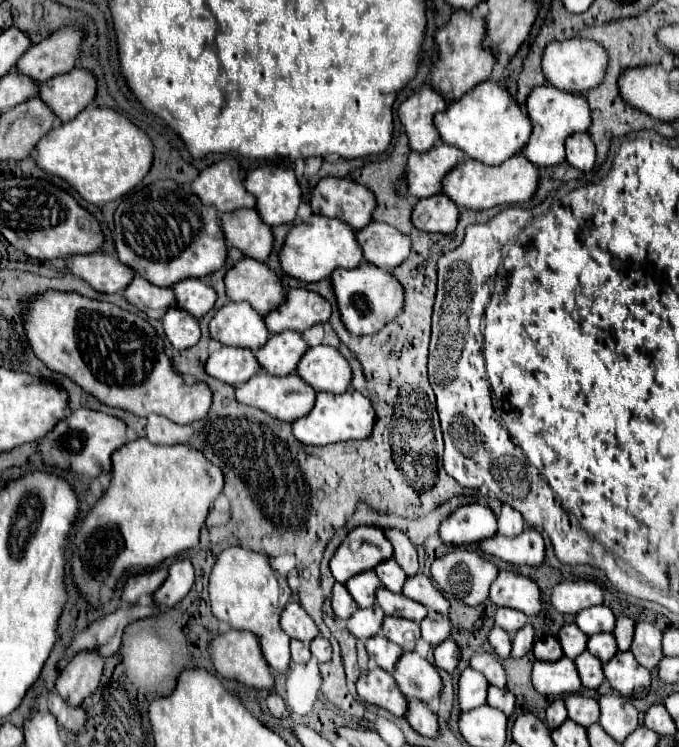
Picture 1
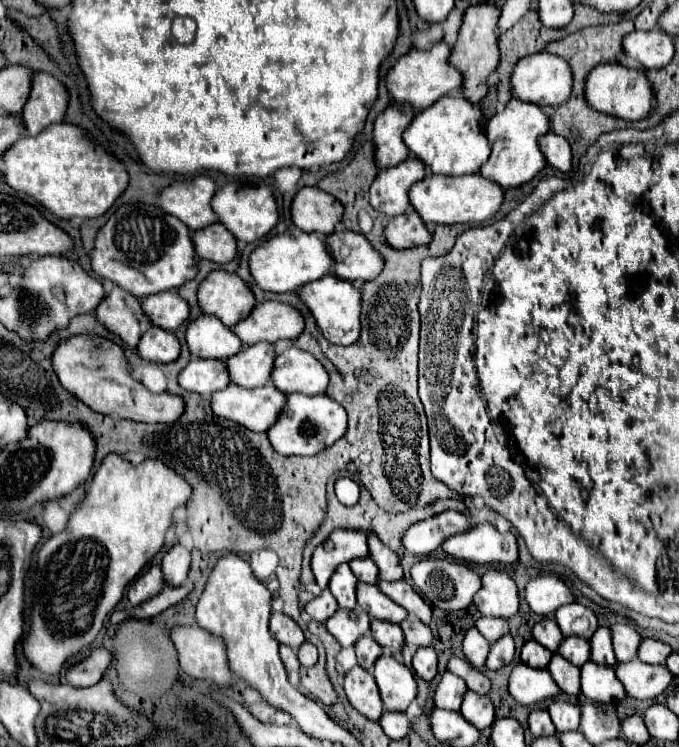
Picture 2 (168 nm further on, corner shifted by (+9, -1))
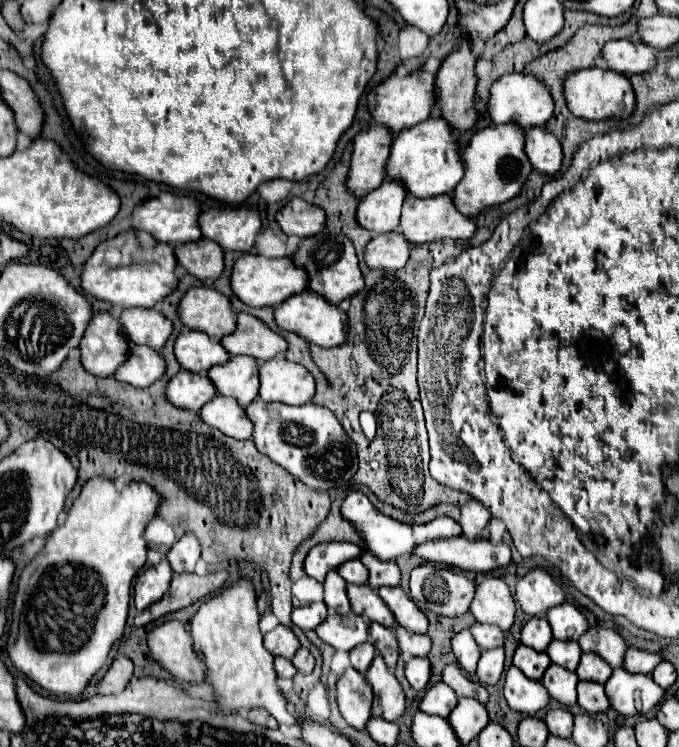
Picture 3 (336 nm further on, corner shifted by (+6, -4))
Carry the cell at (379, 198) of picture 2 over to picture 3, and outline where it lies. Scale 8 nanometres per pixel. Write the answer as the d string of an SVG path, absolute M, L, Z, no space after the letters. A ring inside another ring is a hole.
M384 180L380 188L364 196L358 204L358 222L376 232L392 232L398 230L402 202L408 192L404 192L404 184L392 184L392 180Z

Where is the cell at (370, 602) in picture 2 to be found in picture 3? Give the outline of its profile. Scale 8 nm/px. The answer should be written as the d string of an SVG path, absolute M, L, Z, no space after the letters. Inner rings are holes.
M348 584L348 598L352 604L352 610L362 616L364 620L372 620L378 622L382 626L388 628L396 628L396 620L390 614L390 608L380 600L378 592L368 588L368 584L364 586L356 586L356 584Z

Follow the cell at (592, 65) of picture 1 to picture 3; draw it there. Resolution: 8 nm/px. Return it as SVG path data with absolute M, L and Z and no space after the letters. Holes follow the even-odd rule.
M514 72L508 76L502 76L500 80L496 80L492 84L490 90L490 116L494 124L506 124L506 122L514 122L518 126L522 126L524 130L536 126L536 124L544 124L552 112L554 112L554 100L550 94L550 88L536 76L532 74L524 74L524 72Z

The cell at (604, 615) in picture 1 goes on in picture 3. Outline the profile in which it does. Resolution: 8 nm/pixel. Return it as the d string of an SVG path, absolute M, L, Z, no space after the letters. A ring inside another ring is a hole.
M560 604L548 612L552 634L558 640L578 640L588 630L586 616L572 604Z

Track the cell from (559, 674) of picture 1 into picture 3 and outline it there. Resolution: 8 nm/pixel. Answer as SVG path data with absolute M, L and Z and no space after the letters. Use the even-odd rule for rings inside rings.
M510 666L510 670L506 672L504 696L512 710L530 716L546 708L550 702L548 690L540 684L540 680L528 680L516 666Z

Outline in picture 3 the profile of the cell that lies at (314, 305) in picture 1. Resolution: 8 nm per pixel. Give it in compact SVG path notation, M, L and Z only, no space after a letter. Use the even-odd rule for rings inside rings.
M238 314L236 330L220 342L232 356L244 354L256 360L270 360L288 350L288 340L284 336L274 332L264 320L250 314Z

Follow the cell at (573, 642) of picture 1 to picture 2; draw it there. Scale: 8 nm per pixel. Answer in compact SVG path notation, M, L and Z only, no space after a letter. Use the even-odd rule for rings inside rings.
M545 617L543 621L535 623L533 629L531 629L531 637L541 643L545 649L551 649L551 651L557 651L557 647L561 645L563 641L563 635L561 631L557 629L557 623L551 619L551 617Z

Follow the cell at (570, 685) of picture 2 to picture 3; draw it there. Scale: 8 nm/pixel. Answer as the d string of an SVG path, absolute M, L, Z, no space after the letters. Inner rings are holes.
M550 664L540 682L546 686L546 690L554 700L566 706L576 704L576 684L580 682L576 672L560 668L558 664Z

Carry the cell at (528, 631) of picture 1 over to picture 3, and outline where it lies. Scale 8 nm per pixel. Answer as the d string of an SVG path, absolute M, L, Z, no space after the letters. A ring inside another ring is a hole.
M492 648L488 652L482 652L476 676L482 684L496 684L504 670L504 648Z

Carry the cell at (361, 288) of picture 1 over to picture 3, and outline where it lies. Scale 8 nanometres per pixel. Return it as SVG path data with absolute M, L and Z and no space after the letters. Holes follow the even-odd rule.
M308 290L284 300L282 306L276 308L276 322L286 330L296 332L298 336L308 340L310 344L316 344L322 348L334 348L334 346L344 344L344 340L348 340L348 314L346 314L346 310L342 310L336 304L328 304L328 300L324 300L322 296L316 296L314 292L308 292Z

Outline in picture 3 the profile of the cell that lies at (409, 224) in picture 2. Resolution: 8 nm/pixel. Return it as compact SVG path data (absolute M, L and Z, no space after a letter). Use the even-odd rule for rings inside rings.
M386 232L384 236L376 236L366 246L366 264L370 268L384 268L384 270L400 270L404 268L410 246L400 232Z

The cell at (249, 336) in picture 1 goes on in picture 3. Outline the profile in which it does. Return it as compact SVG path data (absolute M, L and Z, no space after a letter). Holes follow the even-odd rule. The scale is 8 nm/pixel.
M182 332L176 338L176 358L182 368L190 372L204 374L208 368L216 364L224 364L230 356L220 348L220 342L212 340L210 336L204 336L204 332Z

